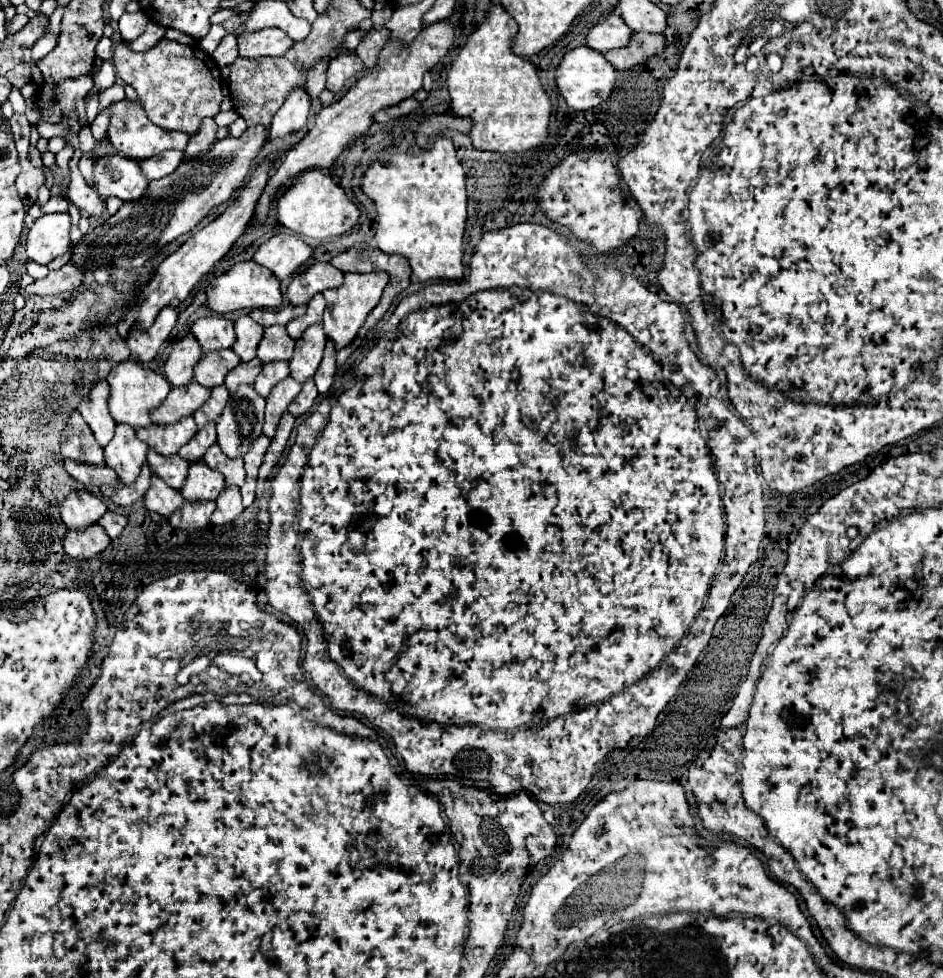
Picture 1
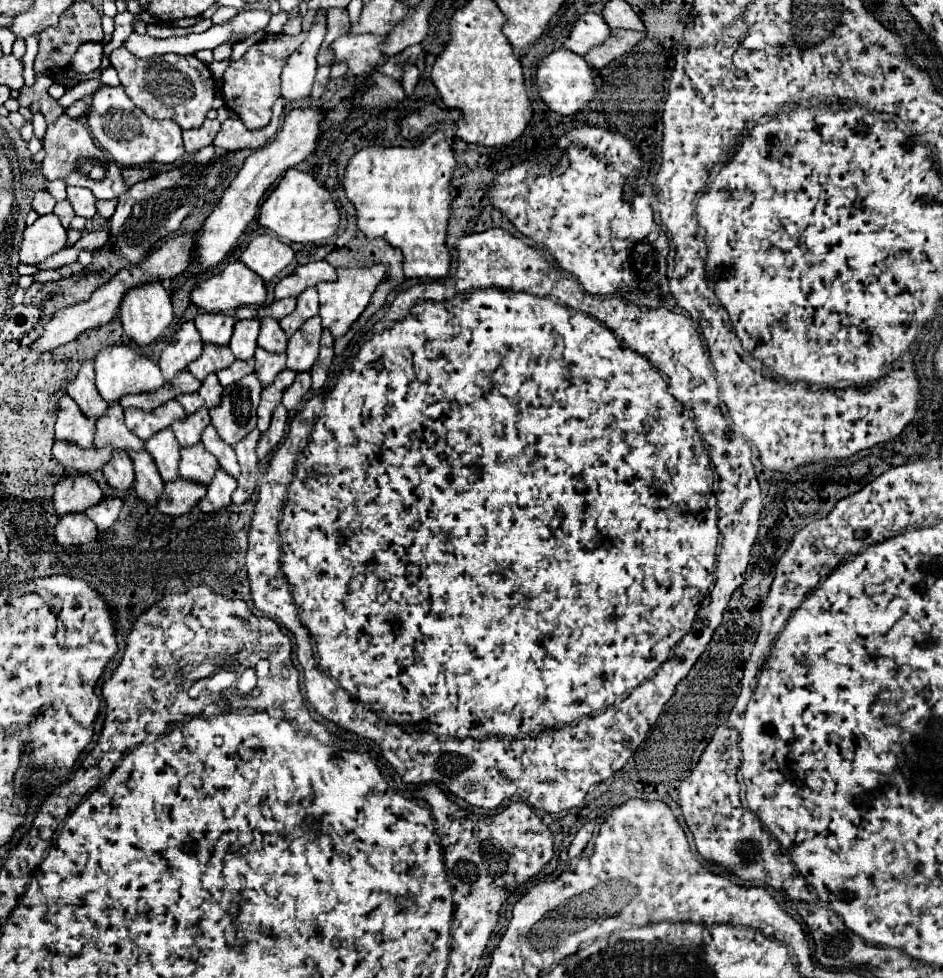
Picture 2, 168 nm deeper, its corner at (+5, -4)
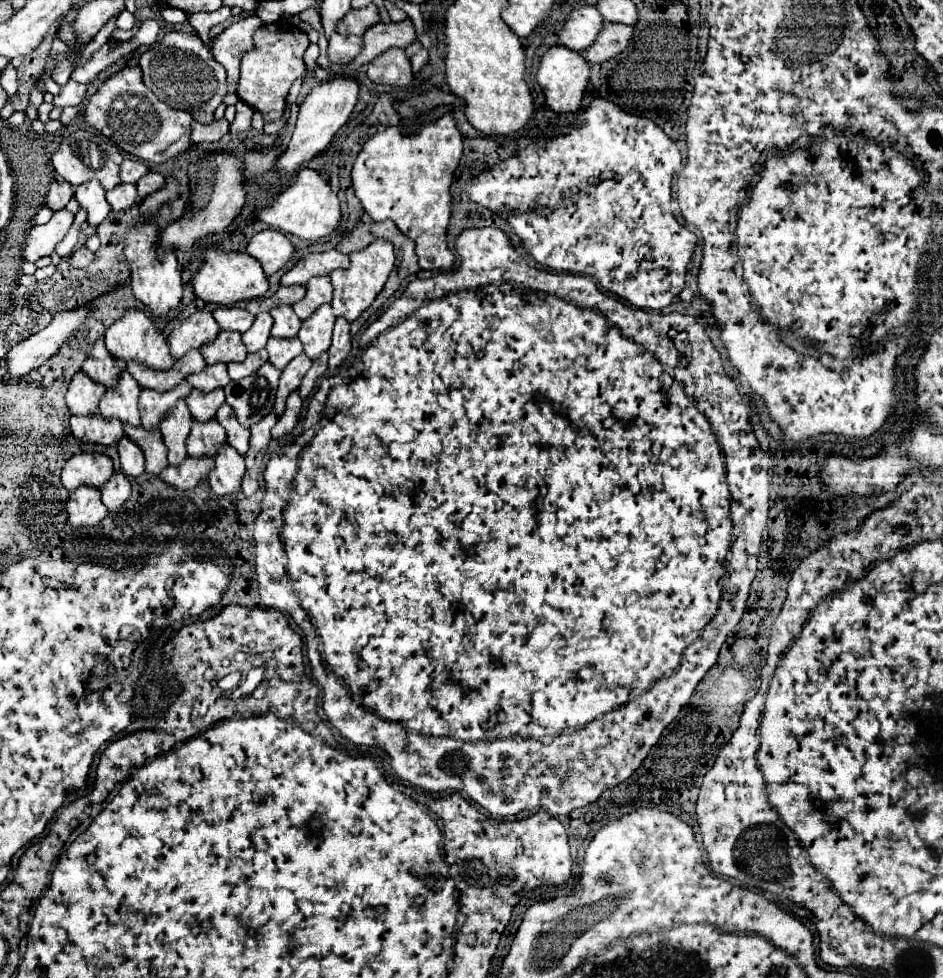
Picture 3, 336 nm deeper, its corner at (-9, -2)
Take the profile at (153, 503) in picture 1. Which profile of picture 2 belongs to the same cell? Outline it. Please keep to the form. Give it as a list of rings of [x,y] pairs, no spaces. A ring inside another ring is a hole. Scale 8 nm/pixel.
[[[142,450],[142,452],[128,452],[128,456],[132,458],[134,472],[136,472],[134,490],[136,490],[138,498],[142,498],[148,504],[156,504],[158,496],[164,490],[164,480],[160,478],[152,456],[146,450]]]

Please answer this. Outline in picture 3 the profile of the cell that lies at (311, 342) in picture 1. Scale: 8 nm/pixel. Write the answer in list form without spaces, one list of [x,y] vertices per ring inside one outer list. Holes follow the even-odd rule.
[[[324,304],[320,306],[320,310],[316,310],[310,318],[302,322],[298,340],[304,344],[304,354],[310,360],[316,360],[320,354],[324,354],[330,348],[334,320],[336,316],[332,314],[332,306]]]

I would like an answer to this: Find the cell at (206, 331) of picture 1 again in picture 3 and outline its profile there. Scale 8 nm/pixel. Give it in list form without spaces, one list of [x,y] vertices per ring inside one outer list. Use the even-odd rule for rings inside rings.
[[[216,308],[212,314],[220,330],[232,330],[240,334],[244,334],[254,322],[254,316],[246,308]]]

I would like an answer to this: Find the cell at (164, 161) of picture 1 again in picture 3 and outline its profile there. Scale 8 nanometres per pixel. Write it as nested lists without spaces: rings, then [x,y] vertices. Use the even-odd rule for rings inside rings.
[[[126,158],[120,166],[120,178],[124,182],[130,182],[130,184],[136,184],[142,176],[146,176],[150,170],[146,164],[142,164],[140,160],[134,160],[134,158]]]

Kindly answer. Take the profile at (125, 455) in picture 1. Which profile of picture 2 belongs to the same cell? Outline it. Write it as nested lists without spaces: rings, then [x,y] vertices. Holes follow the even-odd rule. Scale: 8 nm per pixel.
[[[108,404],[106,416],[96,422],[96,432],[94,432],[94,446],[112,446],[120,448],[124,452],[128,450],[142,450],[144,442],[134,436],[126,424],[124,424],[124,408],[120,404]]]

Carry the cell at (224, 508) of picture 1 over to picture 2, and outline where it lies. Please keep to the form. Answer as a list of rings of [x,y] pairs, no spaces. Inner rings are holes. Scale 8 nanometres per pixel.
[[[218,468],[218,472],[214,474],[214,480],[210,482],[210,488],[206,492],[206,496],[198,502],[198,508],[202,512],[216,512],[220,508],[226,508],[232,504],[230,496],[236,488],[236,480],[232,476],[226,476],[226,472],[222,472],[222,468]]]

